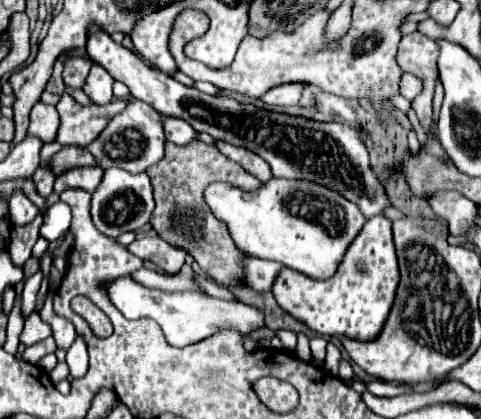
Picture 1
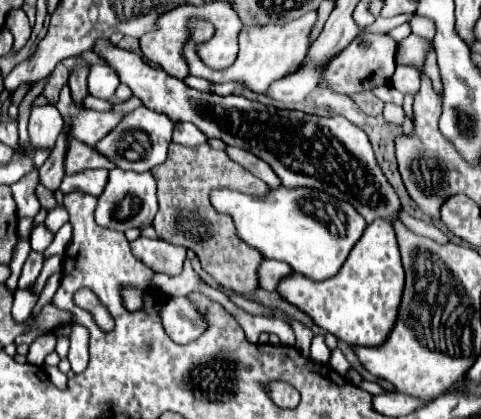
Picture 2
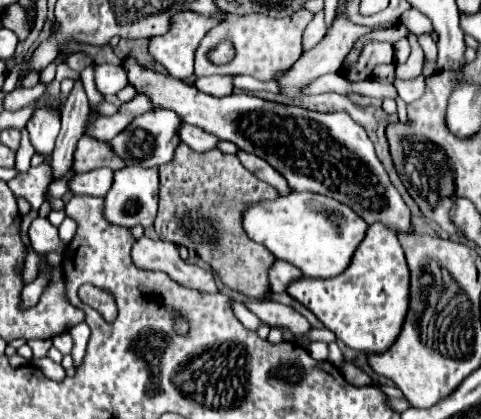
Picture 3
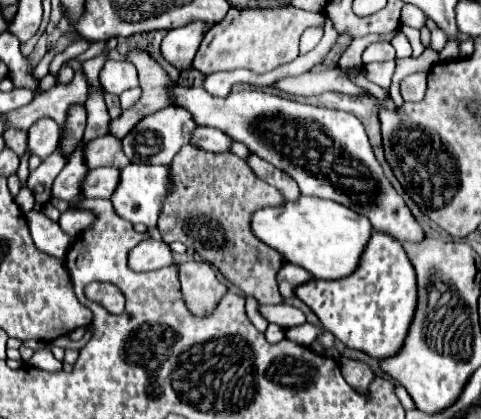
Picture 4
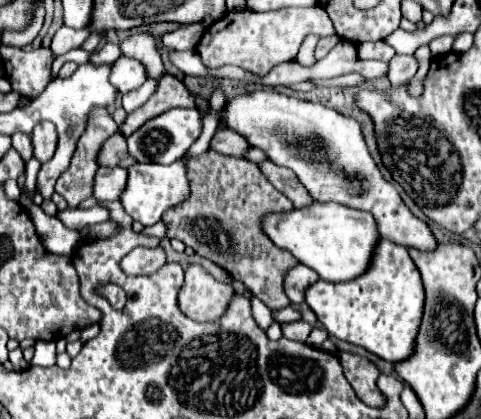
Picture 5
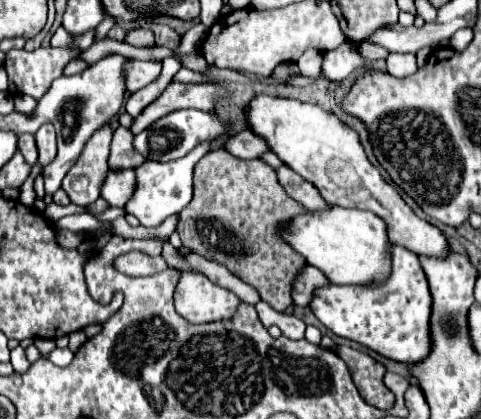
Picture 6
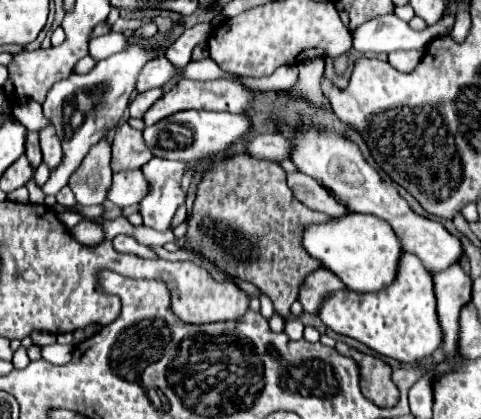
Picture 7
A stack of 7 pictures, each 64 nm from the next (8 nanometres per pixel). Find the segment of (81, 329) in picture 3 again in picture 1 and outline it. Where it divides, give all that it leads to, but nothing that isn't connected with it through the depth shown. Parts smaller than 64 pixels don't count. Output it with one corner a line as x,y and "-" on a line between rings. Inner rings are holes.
76,338
66,354
66,364
70,366
72,378
82,378
88,370
88,352
82,338

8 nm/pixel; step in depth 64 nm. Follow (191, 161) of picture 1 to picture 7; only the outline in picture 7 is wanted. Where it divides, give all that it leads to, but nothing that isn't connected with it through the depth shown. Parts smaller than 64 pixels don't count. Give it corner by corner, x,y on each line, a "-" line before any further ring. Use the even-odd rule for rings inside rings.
234,154
218,164
212,162
208,172
202,172
186,222
188,248
198,250
228,274
252,282
272,300
274,310
288,318
300,284
310,272
320,268
300,244
302,228
328,222
328,216
306,208
294,198
286,186
286,172
276,162

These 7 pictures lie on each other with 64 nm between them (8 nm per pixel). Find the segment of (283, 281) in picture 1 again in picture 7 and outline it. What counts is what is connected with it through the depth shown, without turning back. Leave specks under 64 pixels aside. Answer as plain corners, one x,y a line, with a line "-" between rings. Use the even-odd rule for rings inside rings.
404,252
392,286
378,292
352,292
348,288
326,296
318,308
318,318
336,334
350,336
374,352
400,360
416,362
430,356
442,342
436,316
436,296
430,272
416,254

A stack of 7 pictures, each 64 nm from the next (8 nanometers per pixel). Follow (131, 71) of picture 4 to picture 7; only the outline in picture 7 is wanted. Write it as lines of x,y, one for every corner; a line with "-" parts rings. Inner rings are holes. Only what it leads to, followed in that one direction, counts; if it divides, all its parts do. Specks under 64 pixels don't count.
158,58
158,60
150,60
144,66
144,72
140,72
138,80
136,80
136,92
144,92
148,88
156,88
156,86
166,86
168,80
180,76
182,70
174,68
166,58

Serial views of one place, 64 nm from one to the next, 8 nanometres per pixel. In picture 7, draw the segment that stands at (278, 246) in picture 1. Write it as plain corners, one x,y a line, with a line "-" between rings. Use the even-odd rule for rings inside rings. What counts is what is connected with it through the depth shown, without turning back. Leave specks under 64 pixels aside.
348,212
324,224
308,226
302,232
302,246
314,260
320,262
322,268
336,274
350,290
356,292
388,288
394,282
400,260
400,240
394,236
388,222
372,214

